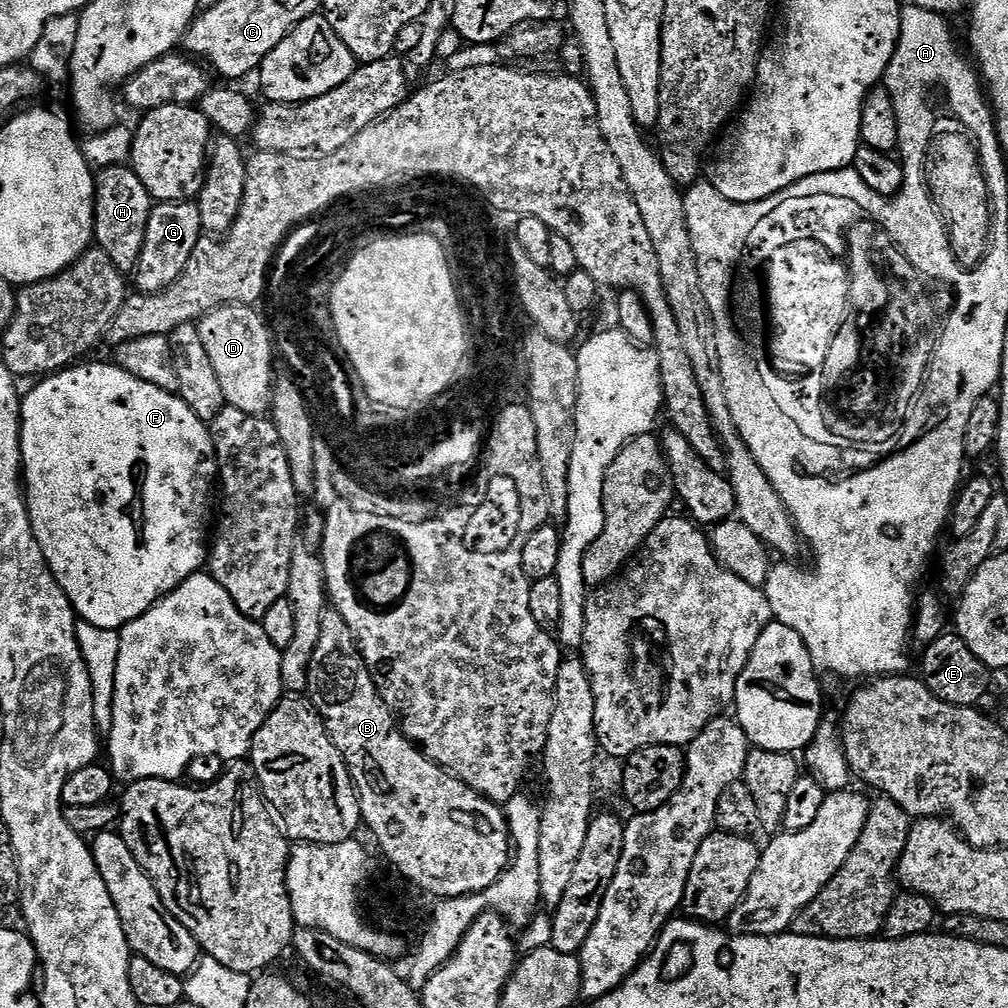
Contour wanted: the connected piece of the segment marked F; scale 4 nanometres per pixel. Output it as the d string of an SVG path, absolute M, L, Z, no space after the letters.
M80 362L75 366L69 366L55 374L49 374L36 384L27 393L23 393L20 402L20 458L22 461L22 484L26 489L26 499L28 502L28 517L32 523L32 533L38 542L38 546L42 550L42 554L48 563L48 569L54 574L54 578L58 582L58 586L66 594L66 598L72 604L72 608L76 611L77 617L81 621L84 620L88 624L93 624L96 630L119 630L128 624L134 618L138 618L143 612L150 611L163 596L173 592L180 583L186 578L190 578L196 572L201 571L206 564L206 541L210 536L210 520L208 524L208 507L214 504L214 481L218 476L216 467L216 451L212 445L212 433L209 425L205 421L198 418L198 414L194 414L194 410L190 410L190 406L186 406L186 402L180 399L179 395L162 390L158 386L150 386L150 382L142 382L138 378L134 378L130 374L126 374L126 370L122 370L115 362L108 364L84 364L88 362Z

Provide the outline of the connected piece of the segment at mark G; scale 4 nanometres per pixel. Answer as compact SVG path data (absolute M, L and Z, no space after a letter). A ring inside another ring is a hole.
M166 200L157 203L146 226L146 242L140 260L136 263L134 279L141 293L155 294L168 288L186 270L194 246L202 239L202 216L199 206L192 200Z

